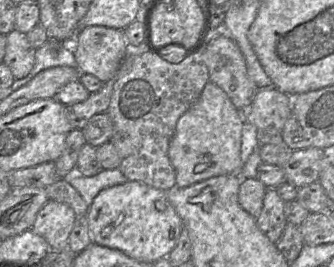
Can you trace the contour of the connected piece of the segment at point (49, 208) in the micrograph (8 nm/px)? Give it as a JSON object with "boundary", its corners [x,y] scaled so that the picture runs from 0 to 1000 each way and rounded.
{"boundary":[[[147,749],[114,794],[93,858],[141,903],[153,940],[186,940],[204,933],[204,895],[228,813],[219,779],[204,764]]]}

